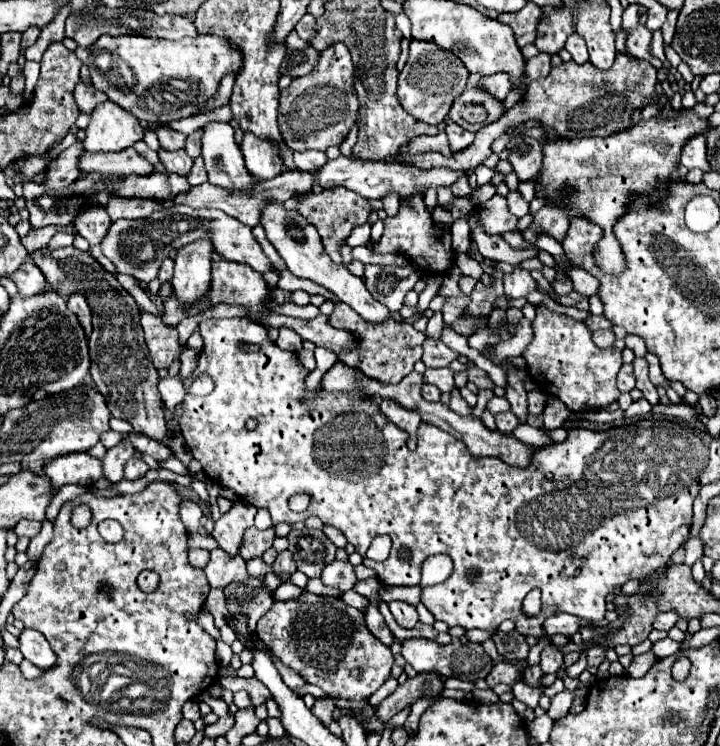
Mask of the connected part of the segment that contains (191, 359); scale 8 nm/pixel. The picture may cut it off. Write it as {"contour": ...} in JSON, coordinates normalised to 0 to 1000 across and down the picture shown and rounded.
{"contour":[[[254,468],[250,479],[251,491],[249,501],[253,508],[257,508],[265,503],[265,499],[271,496],[274,491],[275,473],[268,468]]]}

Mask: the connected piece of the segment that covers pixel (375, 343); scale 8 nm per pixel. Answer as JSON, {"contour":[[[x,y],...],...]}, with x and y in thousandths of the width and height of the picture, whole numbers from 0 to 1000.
{"contour":[[[476,405],[465,408],[457,429],[465,440],[490,442],[493,448],[499,448],[499,453],[504,453],[504,464],[499,464],[499,469],[482,469],[482,475],[474,475],[471,483],[493,496],[501,496],[510,507],[521,507],[538,515],[554,515],[557,507],[574,499],[576,485],[585,483],[588,475],[585,461],[593,450],[579,445],[571,434],[554,434],[543,429],[543,432],[532,432],[532,437],[510,437],[510,432],[504,434],[504,426],[499,426],[499,421],[493,421],[493,416]]]}

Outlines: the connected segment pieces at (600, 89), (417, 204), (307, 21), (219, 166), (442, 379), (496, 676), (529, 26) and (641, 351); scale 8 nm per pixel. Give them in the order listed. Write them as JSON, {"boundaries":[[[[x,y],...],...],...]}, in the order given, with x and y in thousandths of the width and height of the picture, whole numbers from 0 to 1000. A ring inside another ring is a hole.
{"boundaries":[[[[860,72],[854,78],[854,86],[846,94],[833,94],[818,82],[804,88],[796,80],[782,83],[779,88],[765,91],[765,99],[751,107],[740,107],[732,113],[732,126],[724,137],[718,137],[704,153],[699,153],[690,164],[671,169],[660,190],[626,212],[618,212],[615,206],[596,204],[596,206],[579,206],[574,209],[554,209],[551,214],[560,220],[571,220],[588,228],[599,225],[626,225],[626,228],[657,228],[682,206],[682,190],[701,177],[707,169],[718,169],[724,164],[749,161],[751,169],[763,172],[774,182],[782,185],[818,185],[818,182],[849,182],[860,174],[868,174],[876,169],[876,153],[882,147],[893,147],[899,139],[913,139],[915,129],[910,123],[913,113],[913,94],[896,91],[890,80],[879,80],[874,75]]],[[[574,263],[571,271],[557,271],[554,287],[546,292],[535,292],[535,314],[526,327],[515,330],[526,340],[563,340],[582,357],[590,367],[618,367],[629,357],[629,330],[626,311],[621,306],[610,306],[601,300],[599,287],[590,282],[588,263]]],[[[424,19],[424,21],[413,29],[410,40],[413,40],[413,46],[415,46],[421,54],[435,51],[435,48],[438,48],[438,24],[435,24],[432,19]]],[[[290,164],[282,172],[282,214],[290,244],[307,252],[349,252],[354,239],[343,233],[335,201],[324,185],[318,164]]],[[[593,493],[590,501],[588,501],[588,507],[590,507],[593,515],[604,515],[613,525],[626,525],[632,520],[629,499],[624,493],[607,493],[607,496]]],[[[693,887],[685,893],[685,898],[679,901],[679,906],[674,909],[676,920],[685,922],[690,917],[704,917],[704,920],[713,920],[715,914],[721,914],[724,903],[726,903],[729,895],[724,893],[715,893],[715,890],[707,890],[707,887]]],[[[732,3],[732,8],[721,16],[710,16],[710,19],[696,19],[693,21],[693,29],[699,32],[707,32],[715,43],[715,51],[718,51],[718,59],[721,64],[732,62],[732,59],[740,59],[743,56],[743,46],[746,46],[746,32],[751,27],[751,11]]],[[[874,448],[874,450],[868,453],[868,458],[871,458],[871,466],[876,466],[876,469],[882,472],[882,477],[893,480],[893,477],[899,475],[899,464],[896,464],[893,453],[888,453],[888,450],[879,450],[879,448]]]]}

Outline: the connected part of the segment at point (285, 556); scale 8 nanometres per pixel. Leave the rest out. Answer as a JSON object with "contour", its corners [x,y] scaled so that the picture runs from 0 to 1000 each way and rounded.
{"contour":[[[396,737],[396,740],[388,740],[382,753],[379,753],[379,764],[382,767],[399,767],[399,769],[407,769],[413,764],[410,759],[410,751],[404,748],[404,740]]]}

